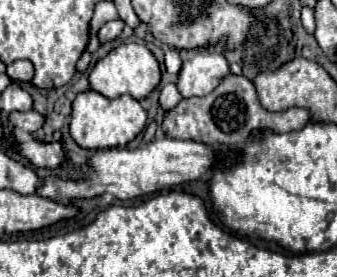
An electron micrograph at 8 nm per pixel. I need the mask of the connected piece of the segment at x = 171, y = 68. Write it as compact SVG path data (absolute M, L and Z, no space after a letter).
M166 48L166 50L164 50L164 54L166 54L166 70L168 70L170 74L178 74L178 72L180 72L180 68L182 68L182 60L180 60L178 52L176 52L176 50Z

